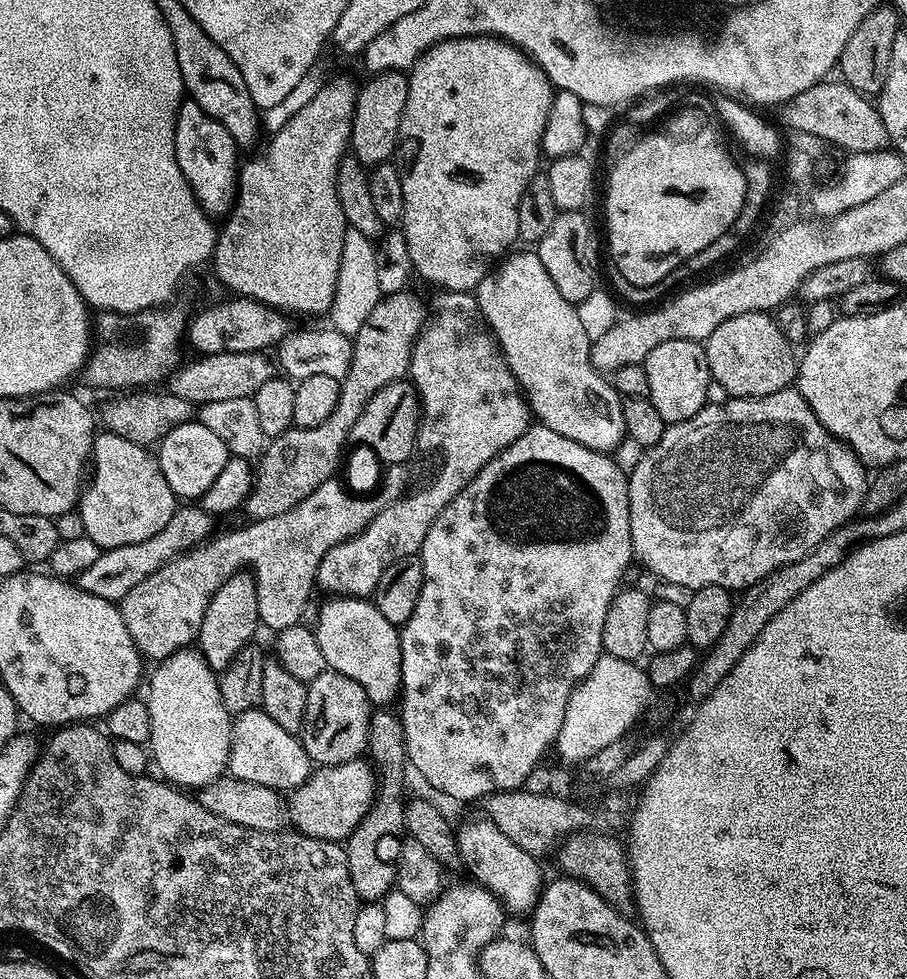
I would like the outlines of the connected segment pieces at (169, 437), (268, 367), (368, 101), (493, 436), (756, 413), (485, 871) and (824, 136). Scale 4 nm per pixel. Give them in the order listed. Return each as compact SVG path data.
M196 418L174 426L174 430L170 430L160 439L159 448L158 459L162 474L166 482L170 482L172 493L184 502L196 502L204 496L214 478L218 478L222 466L226 466L230 455L226 442L222 442L222 438L214 434L214 430L202 426Z
M223 352L222 354L201 355L200 360L181 363L168 377L166 390L178 398L186 398L193 406L206 402L223 402L229 398L252 396L262 386L274 378L274 364L267 360L264 352Z
M378 72L367 77L369 80L359 85L356 94L356 109L352 119L352 139L350 141L351 155L355 156L365 166L375 166L393 159L398 145L398 126L402 122L402 110L406 108L408 93L408 78L403 72Z
M443 290L437 291L435 294L437 296L433 298L432 304L430 300L430 311L427 313L424 328L412 346L412 357L410 358L410 366L408 367L408 376L410 377L412 387L416 390L417 396L420 397L420 425L416 431L416 447L421 453L423 451L436 452L437 458L444 461L441 462L440 469L436 472L436 477L434 477L429 484L422 485L417 492L409 491L398 499L391 500L362 531L358 534L354 534L350 538L346 538L342 542L338 542L338 546L330 546L330 550L326 550L326 554L322 557L322 562L318 562L318 570L316 571L316 588L319 589L319 591L328 592L324 594L331 594L332 596L358 596L361 598L371 597L373 593L375 593L382 574L386 574L386 570L390 565L394 562L398 562L404 556L419 553L422 542L426 542L426 534L430 534L430 526L436 521L438 514L442 514L444 507L446 507L499 452L506 450L506 446L510 446L518 438L522 438L522 434L526 434L529 430L530 409L528 407L528 401L524 399L524 394L520 390L520 383L514 378L510 366L504 360L501 346L496 340L496 337L493 336L493 331L488 327L487 321L484 320L475 295L473 295L472 292L446 292Z
M789 386L778 390L774 394L766 394L758 398L725 399L725 404L709 402L694 418L683 420L677 424L669 424L664 429L662 438L653 448L643 449L640 461L633 466L628 476L628 497L630 498L630 542L632 543L633 557L648 572L653 572L657 581L666 583L678 583L697 589L704 586L722 586L729 590L743 590L757 584L766 574L786 566L790 562L798 562L822 538L826 538L834 530L838 530L843 524L847 524L861 511L864 496L868 493L869 473L863 460L852 453L845 441L837 436L831 436L818 422L814 410L802 398L802 394L795 387Z
M479 814L473 820L464 820L455 829L456 833L456 855L459 863L464 863L464 868L469 872L471 879L477 884L489 888L495 896L500 898L501 904L509 913L524 912L531 913L535 908L540 893L546 883L546 876L540 873L541 861L537 857L532 856L526 850L522 850L522 846L514 846L514 842L510 842L510 838L506 838L506 834L502 834L502 830L495 822L488 819L487 815Z
M842 80L830 81L820 81L781 105L775 111L777 125L787 131L796 129L808 132L829 145L846 150L848 154L885 149L889 145L888 135L879 109L863 93L854 91Z

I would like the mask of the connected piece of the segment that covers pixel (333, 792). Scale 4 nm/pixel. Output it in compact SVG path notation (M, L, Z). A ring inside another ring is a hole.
M367 759L326 764L317 767L302 786L292 789L287 797L288 814L301 836L344 842L354 826L358 826L375 796L376 774Z

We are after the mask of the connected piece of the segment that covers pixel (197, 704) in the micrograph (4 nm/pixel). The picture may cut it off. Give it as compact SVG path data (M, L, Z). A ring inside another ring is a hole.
M192 646L181 648L180 651L170 654L153 668L156 669L153 670L152 677L150 677L150 672L146 680L146 688L148 684L146 699L150 710L148 744L155 767L156 764L160 767L159 775L165 781L184 790L199 790L208 784L213 784L217 778L225 775L228 767L233 721L226 706L222 706L222 694L217 673L204 660L203 654Z

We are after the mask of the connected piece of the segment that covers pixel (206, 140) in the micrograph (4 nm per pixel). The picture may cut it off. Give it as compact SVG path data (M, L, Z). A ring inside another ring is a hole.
M185 98L180 102L176 114L176 133L174 134L174 150L178 158L178 166L182 166L182 174L198 198L202 210L213 218L223 218L228 215L236 195L238 179L238 159L236 140L198 102Z

